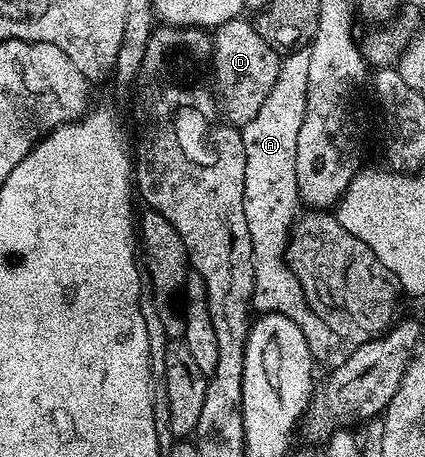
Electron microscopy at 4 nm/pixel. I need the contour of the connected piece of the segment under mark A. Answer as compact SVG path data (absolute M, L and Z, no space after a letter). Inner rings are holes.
M308 45L293 49L281 59L278 78L270 94L266 94L266 102L262 102L258 114L243 125L242 135L246 146L244 209L254 262L253 309L260 314L280 313L290 318L306 335L313 363L319 371L322 369L327 374L345 362L347 345L322 318L310 310L305 291L287 260L292 227L302 202L297 190L297 148L298 133L305 118L311 48Z

